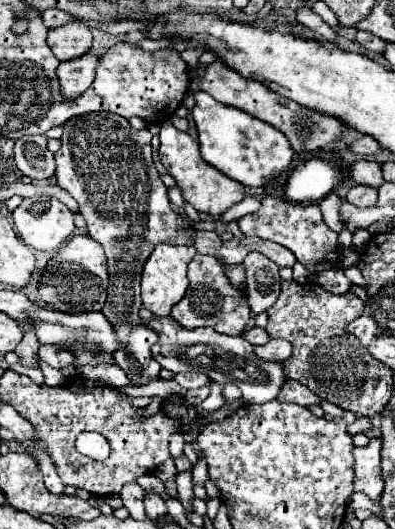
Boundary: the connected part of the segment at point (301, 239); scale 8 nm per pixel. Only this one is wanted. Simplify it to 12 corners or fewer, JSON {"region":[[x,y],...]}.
{"region":[[265,196],[239,220],[289,248],[311,274],[339,266],[339,234],[319,204]]}

